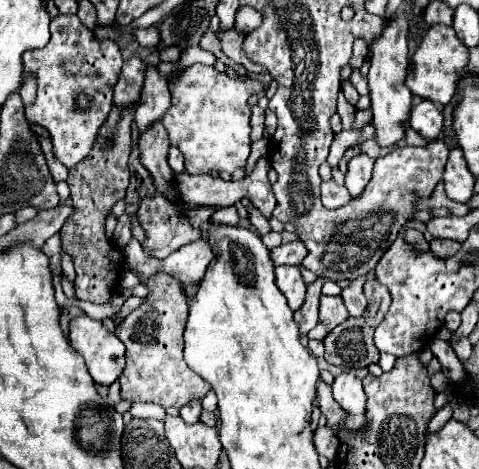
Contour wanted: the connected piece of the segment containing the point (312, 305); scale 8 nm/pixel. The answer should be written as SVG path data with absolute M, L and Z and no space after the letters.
M318 277L314 283L310 283L304 305L294 313L294 321L300 325L300 335L306 335L318 321L318 299L324 283L326 277Z

